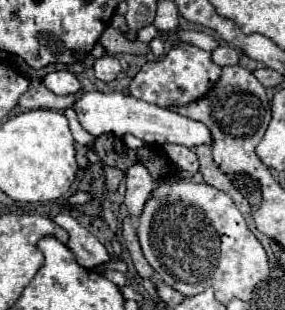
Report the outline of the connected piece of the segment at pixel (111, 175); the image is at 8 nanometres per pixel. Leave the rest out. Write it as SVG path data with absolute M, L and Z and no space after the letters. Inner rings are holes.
M105 167L105 187L109 191L115 191L119 181L125 177L125 171L121 169L115 169L115 167Z

